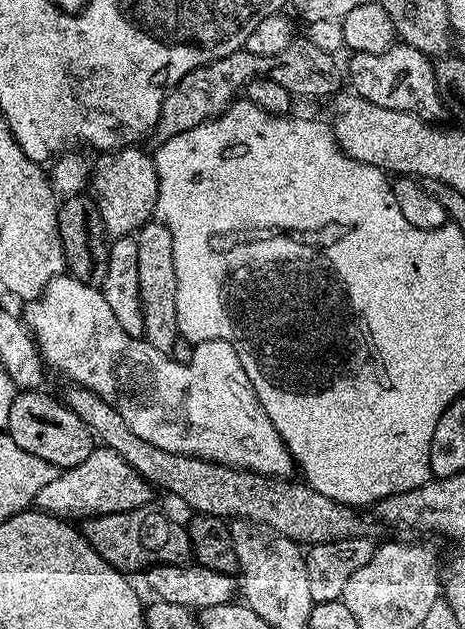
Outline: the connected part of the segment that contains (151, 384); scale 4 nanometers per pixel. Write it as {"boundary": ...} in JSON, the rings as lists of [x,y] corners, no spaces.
{"boundary":[[[70,274],[54,276],[45,286],[45,290],[39,296],[39,299],[30,301],[24,308],[27,309],[21,312],[22,319],[25,321],[27,330],[31,333],[44,361],[50,367],[52,364],[57,371],[64,372],[71,379],[70,383],[72,385],[93,390],[105,402],[109,402],[109,406],[113,406],[117,410],[117,414],[121,414],[121,418],[125,418],[129,430],[133,434],[137,434],[137,438],[145,438],[145,442],[149,442],[161,450],[169,450],[182,456],[199,456],[202,460],[212,460],[214,464],[228,464],[231,468],[245,468],[252,472],[260,472],[266,476],[287,478],[296,471],[295,459],[292,458],[287,444],[281,438],[279,431],[273,426],[273,422],[269,422],[269,414],[265,414],[265,410],[253,390],[253,382],[249,382],[249,374],[245,374],[245,370],[241,366],[241,358],[237,358],[237,350],[229,342],[206,340],[194,345],[193,360],[188,365],[181,365],[173,360],[168,353],[157,350],[148,340],[125,334],[125,330],[121,330],[120,324],[117,323],[113,310],[109,310],[109,302],[105,302],[102,291],[99,288],[90,288],[85,282],[81,282]]]}

